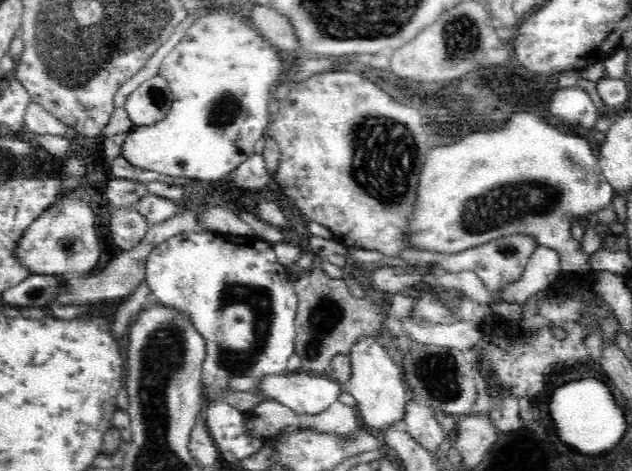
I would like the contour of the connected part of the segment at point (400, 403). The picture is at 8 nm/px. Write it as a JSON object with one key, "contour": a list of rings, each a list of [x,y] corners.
{"contour":[[[375,337],[358,338],[358,343],[348,353],[351,359],[351,378],[346,386],[356,400],[360,422],[367,430],[383,431],[404,419],[406,413],[407,387],[402,383],[401,368],[394,363],[386,349],[376,342]]]}

